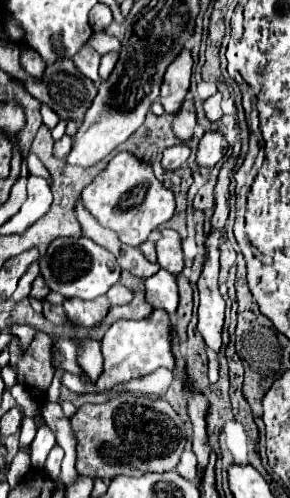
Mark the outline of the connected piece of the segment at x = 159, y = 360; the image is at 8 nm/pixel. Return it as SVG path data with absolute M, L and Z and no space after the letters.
M152 311L146 319L130 321L130 319L118 319L112 323L112 327L106 331L106 335L100 339L102 355L104 355L104 371L98 379L90 379L84 369L78 365L78 345L74 341L58 341L56 347L64 353L64 369L72 375L78 375L84 385L94 387L98 391L110 391L116 385L124 385L132 379L142 379L150 373L154 373L158 367L166 367L170 371L176 371L176 359L172 355L172 321L166 311Z

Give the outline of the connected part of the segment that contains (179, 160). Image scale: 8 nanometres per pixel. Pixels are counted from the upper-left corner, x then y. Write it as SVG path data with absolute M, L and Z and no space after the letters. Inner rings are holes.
M180 143L180 145L174 145L174 147L168 147L162 155L162 167L164 169L178 169L190 155L190 149Z

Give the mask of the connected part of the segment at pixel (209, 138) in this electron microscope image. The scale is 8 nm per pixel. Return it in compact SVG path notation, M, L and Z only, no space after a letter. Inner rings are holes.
M218 131L204 133L204 137L198 143L198 151L196 151L196 165L212 169L220 159L224 159L226 151L228 151L228 143L222 133Z

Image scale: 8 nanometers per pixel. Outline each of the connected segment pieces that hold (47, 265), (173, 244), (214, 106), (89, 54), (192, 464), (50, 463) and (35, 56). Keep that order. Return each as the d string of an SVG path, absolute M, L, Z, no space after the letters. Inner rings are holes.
M58 237L54 239L46 253L40 257L40 275L50 291L64 295L66 299L78 297L82 301L92 301L104 295L118 279L120 279L120 265L116 263L114 255L96 245L88 237Z
M164 229L162 237L156 241L158 251L158 265L166 269L168 273L180 273L184 267L182 259L182 247L180 247L180 235L172 229Z
M216 93L216 95L212 95L212 97L208 97L208 99L204 101L204 111L206 111L206 117L208 117L210 121L218 121L218 119L222 117L220 93Z
M84 45L80 49L80 53L74 57L74 65L90 79L98 81L100 75L98 75L98 63L100 63L100 55L90 47L90 45Z
M186 449L184 453L182 453L182 457L180 457L180 463L178 463L178 467L176 467L176 471L184 477L184 479L196 479L196 473L198 473L198 469L196 469L196 455L194 455L194 451L192 449Z
M54 445L52 451L50 451L50 455L48 455L48 459L46 459L46 465L44 465L44 471L48 471L48 477L50 477L52 481L56 481L58 475L60 475L62 459L64 459L62 447L60 447L60 445Z
M22 47L20 63L25 71L36 79L41 79L45 72L46 64L39 53L29 47Z

